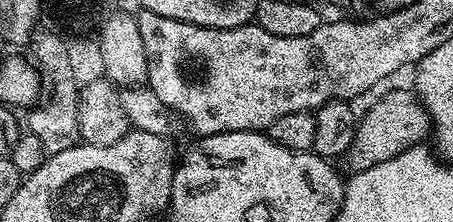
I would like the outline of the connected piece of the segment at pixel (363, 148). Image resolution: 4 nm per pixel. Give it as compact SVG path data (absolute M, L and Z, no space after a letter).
M412 90L389 91L366 109L365 116L358 121L353 135L348 136L349 148L343 156L346 172L356 173L371 169L375 165L383 165L383 161L391 161L391 157L399 157L399 153L409 147L422 144L430 131L429 114Z

